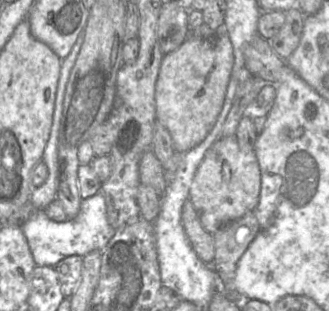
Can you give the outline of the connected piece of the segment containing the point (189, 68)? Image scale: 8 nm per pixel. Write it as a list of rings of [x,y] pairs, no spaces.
[[[227,28],[213,29],[214,37],[187,37],[176,50],[163,56],[155,85],[156,120],[168,130],[176,152],[186,153],[212,130],[222,110],[234,64],[233,46]]]

